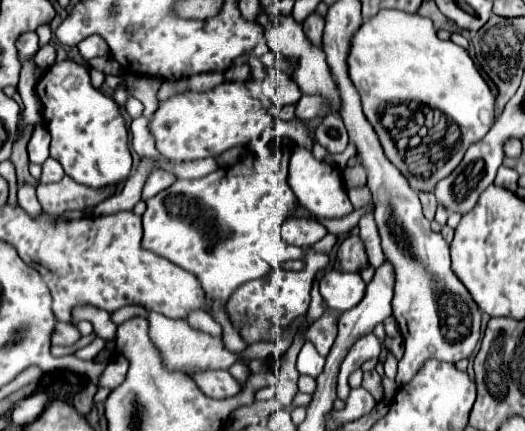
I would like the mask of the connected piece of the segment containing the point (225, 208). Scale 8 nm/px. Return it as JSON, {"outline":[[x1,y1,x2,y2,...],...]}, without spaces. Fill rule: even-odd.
{"outline":[[281,151,281,157,275,157,275,155,253,155,253,153,251,153,251,155,241,157,241,161,237,161,233,167,221,167,221,169,209,173,207,177,201,177,201,179,177,179,169,189,165,189,165,191,161,191,159,195,155,195,155,197,151,197,151,199,145,201,145,203,147,203,147,209,145,209,145,213,143,213,143,229,145,229,143,247,149,249,149,251,155,251,157,255,163,255,163,257,169,259,171,263,175,263,175,265,179,265,179,267,183,267,183,269,187,269,187,271,191,271,191,273,195,273,195,275,199,277,201,287,203,287,205,293,213,299,213,301,211,301,211,309,215,309,213,319,217,319,217,321,223,325,223,343,225,343,225,349,229,349,229,351,233,351,233,353,237,353,237,355,241,355,241,353,247,349,247,343,243,341,243,337,239,335,239,331,231,325,231,321,225,317,225,313,223,313,223,303,227,303,227,299,233,295,233,291,235,291,237,287,241,287,241,283,253,281,253,279,263,277,263,275,269,273,269,267,267,267,266,261,261,257,263,248,271,244,271,240,274,239,274,237,281,236,282,224,285,223,287,219,298,218,291,217,291,215,295,213,295,209,297,209,297,197,293,195,293,191,291,191,291,187,289,187,289,183,287,183,287,167,289,167,289,151,285,151,285,153],[207,227,211,227,211,233,205,233]]}

